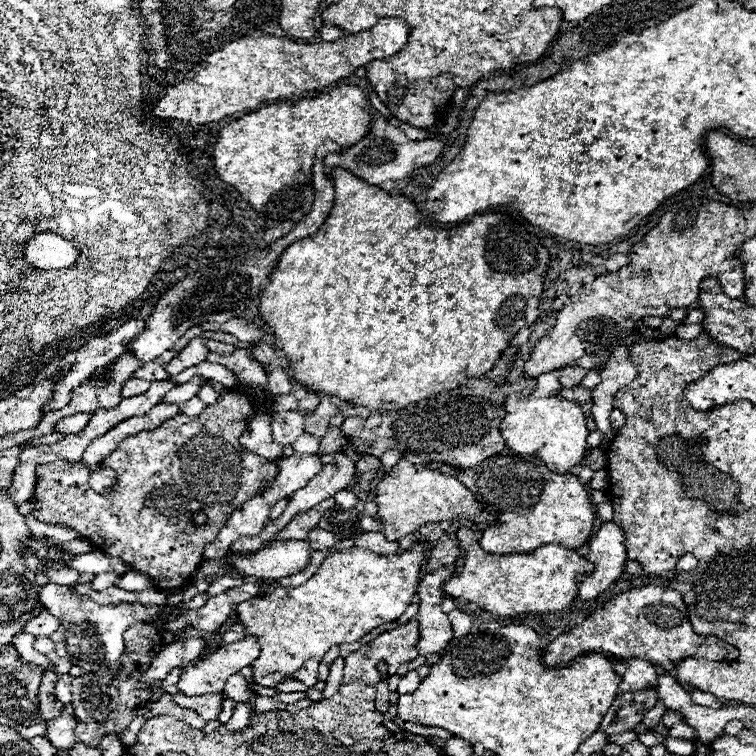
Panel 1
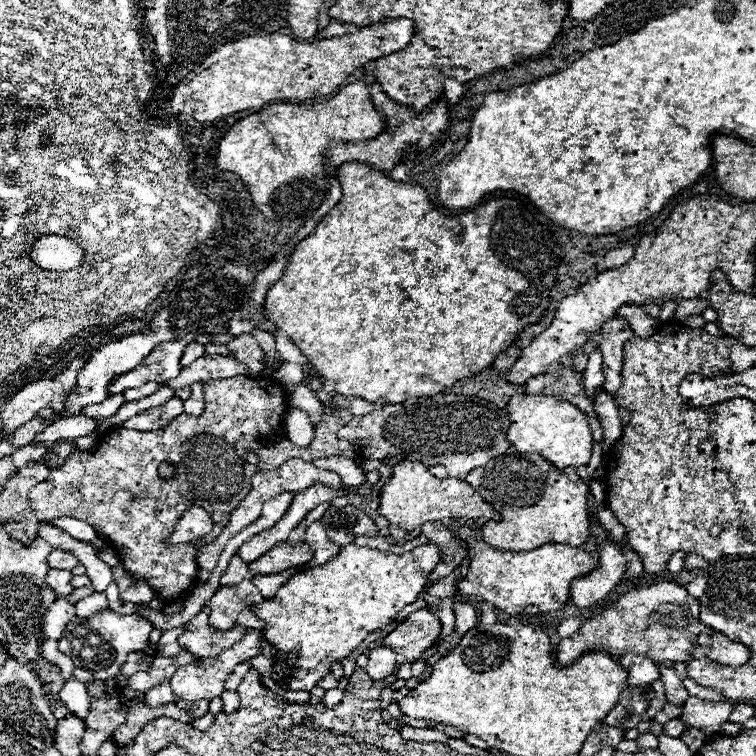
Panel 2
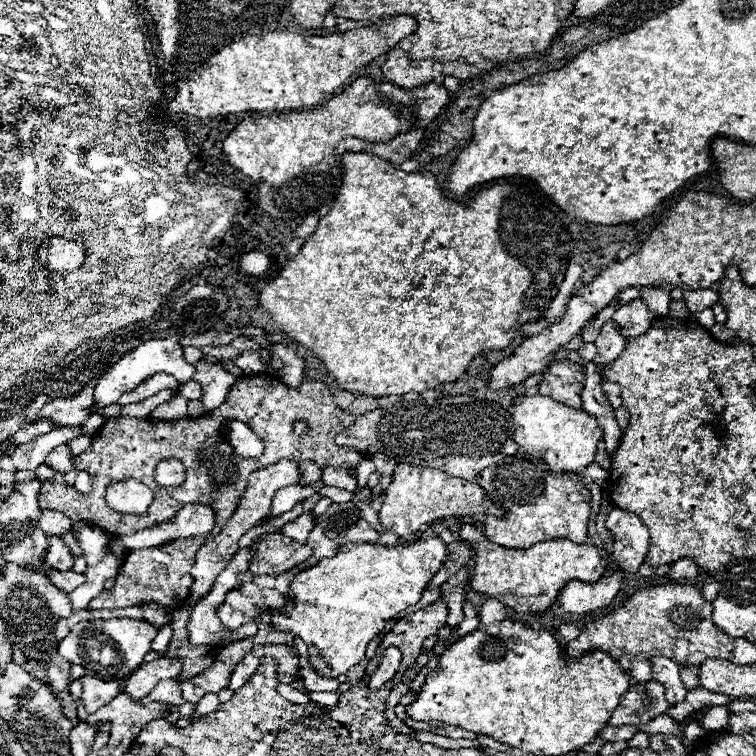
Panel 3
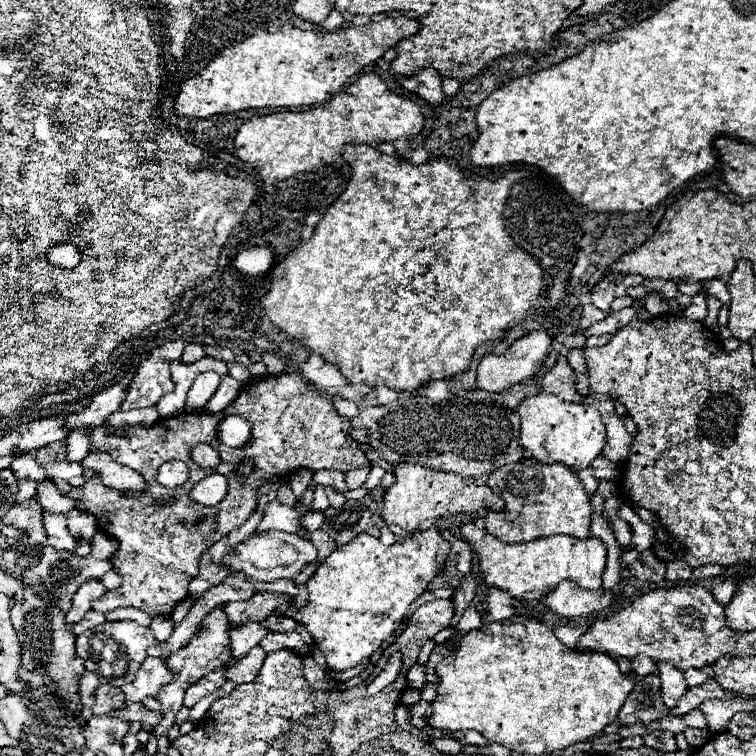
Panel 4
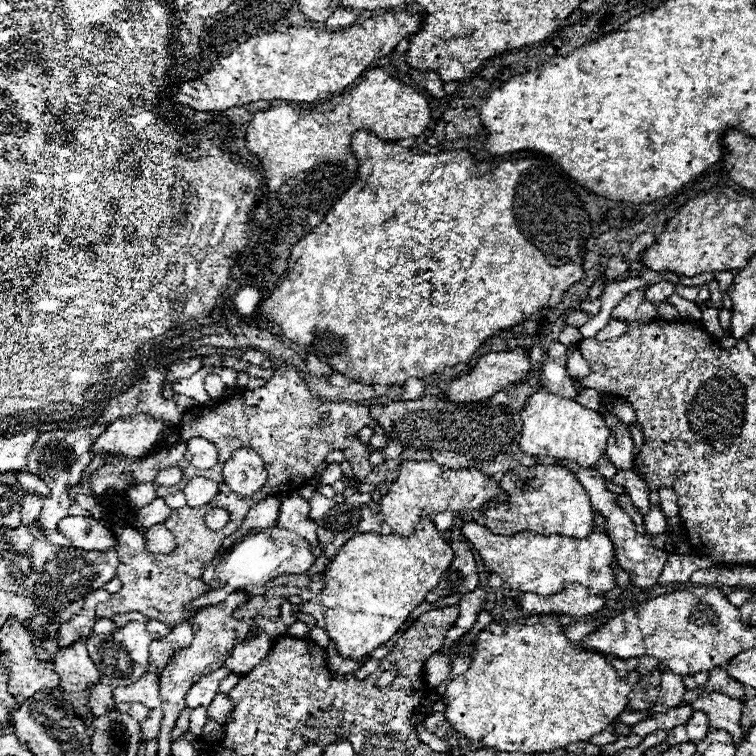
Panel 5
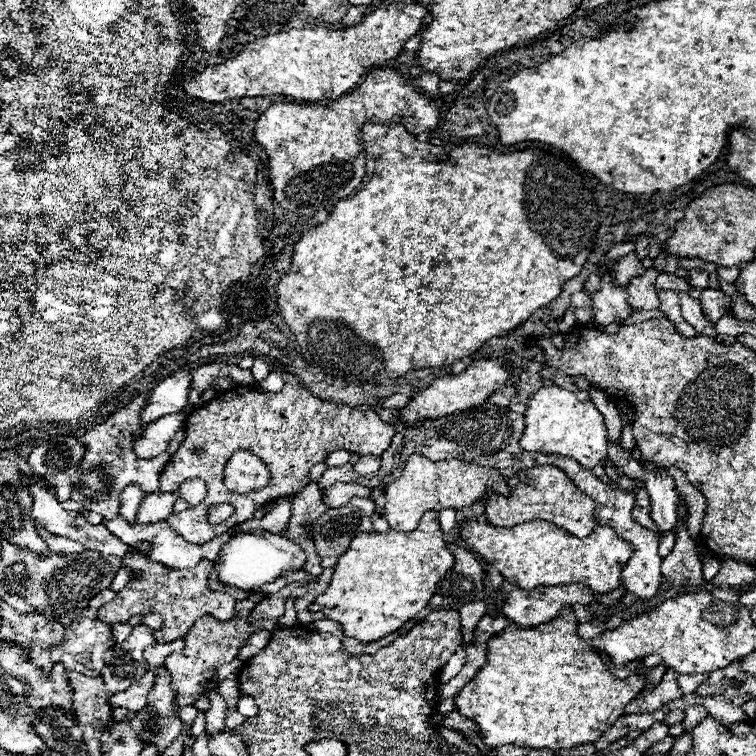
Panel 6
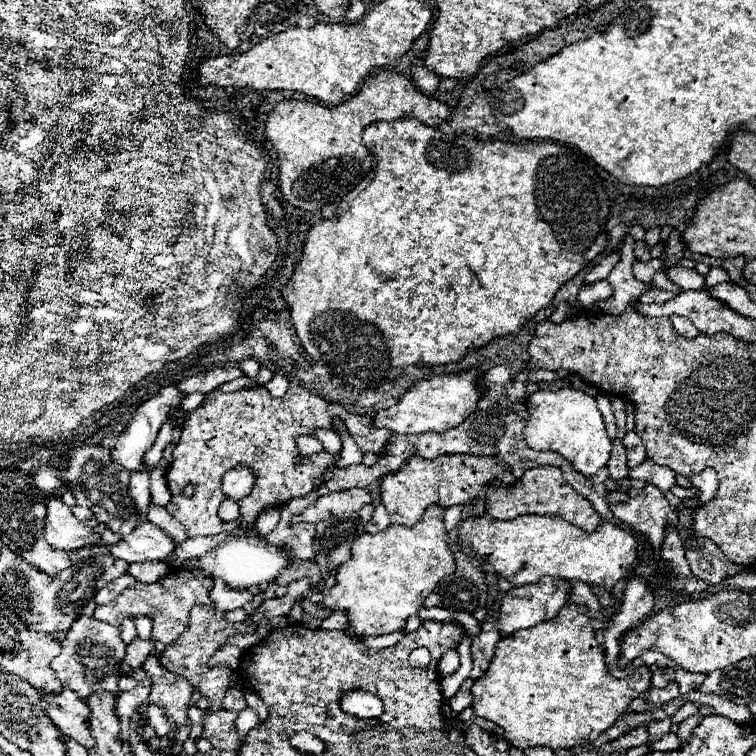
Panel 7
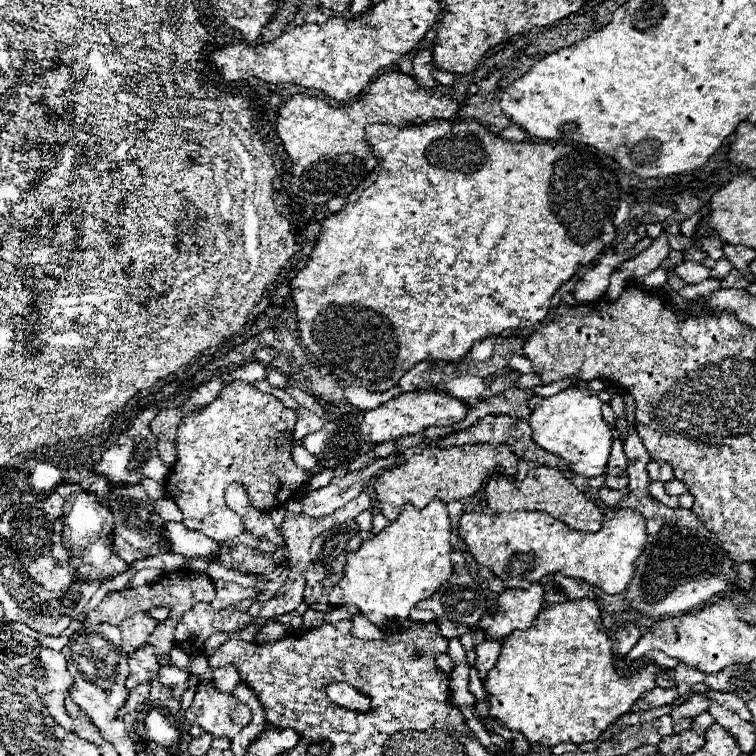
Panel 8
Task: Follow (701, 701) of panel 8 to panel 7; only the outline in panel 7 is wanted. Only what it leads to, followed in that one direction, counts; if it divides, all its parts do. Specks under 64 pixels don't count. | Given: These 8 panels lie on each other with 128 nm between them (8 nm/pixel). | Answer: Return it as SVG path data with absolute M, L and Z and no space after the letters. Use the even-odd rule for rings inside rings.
M694 702L684 704L684 706L682 706L674 716L672 716L672 722L682 722L682 720L686 720L688 716L696 714L696 712L698 712L698 708L700 708L700 704L694 704Z

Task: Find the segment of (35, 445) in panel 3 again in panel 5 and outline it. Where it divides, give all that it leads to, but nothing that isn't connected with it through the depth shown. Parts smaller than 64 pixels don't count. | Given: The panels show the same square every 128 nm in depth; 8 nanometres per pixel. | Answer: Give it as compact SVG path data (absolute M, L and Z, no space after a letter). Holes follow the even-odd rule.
M20 470L20 472L16 472L16 476L18 476L18 482L22 484L24 490L36 492L40 496L48 496L48 486L36 474L32 474L28 470Z

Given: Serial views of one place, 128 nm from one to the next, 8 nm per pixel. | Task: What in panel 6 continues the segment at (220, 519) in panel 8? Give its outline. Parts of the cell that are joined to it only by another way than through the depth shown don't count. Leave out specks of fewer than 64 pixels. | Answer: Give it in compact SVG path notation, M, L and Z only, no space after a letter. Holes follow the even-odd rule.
M284 372L282 378L284 378L284 386L282 386L280 392L263 392L256 387L236 386L232 390L226 390L226 392L218 394L208 404L196 408L194 412L190 412L186 416L184 426L182 426L186 438L184 438L182 446L178 448L178 452L170 458L170 462L160 472L160 492L176 492L180 488L180 484L190 480L190 478L202 478L208 484L208 494L206 494L202 504L190 506L188 510L172 514L168 518L170 528L176 534L180 534L186 542L190 542L190 544L206 544L214 536L218 536L218 534L222 534L222 532L226 532L226 530L230 530L230 528L234 528L234 526L238 526L238 524L242 524L246 520L252 520L252 514L262 504L272 502L276 498L298 494L310 482L310 478L308 478L310 468L314 464L322 462L332 450L348 450L348 452L354 452L358 456L368 456L368 454L382 456L382 452L388 450L388 444L390 444L390 440L394 436L394 428L390 424L386 424L386 422L380 422L378 414L374 410L358 410L358 408L350 408L350 406L344 406L344 404L320 400L320 398L312 396L304 388L304 384L296 376L292 376L290 372ZM236 450L252 450L270 468L270 474L272 474L270 476L270 484L264 490L252 492L252 494L226 492L226 486L222 484L222 470L224 470L228 458L232 456L232 452L236 452ZM222 502L232 504L236 508L234 514L226 522L222 522L218 526L208 524L208 520L206 520L208 508L216 506L216 504L222 504Z

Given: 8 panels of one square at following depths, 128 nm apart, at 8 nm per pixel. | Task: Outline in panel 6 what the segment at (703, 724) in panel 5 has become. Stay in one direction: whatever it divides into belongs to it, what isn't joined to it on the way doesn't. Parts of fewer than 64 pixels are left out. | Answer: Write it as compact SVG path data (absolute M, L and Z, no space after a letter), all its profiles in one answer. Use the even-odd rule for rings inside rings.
M690 706L688 710L686 710L686 716L684 716L684 722L682 722L682 726L688 730L688 732L692 732L704 718L708 716L708 712L706 712L706 708L700 708L700 706Z

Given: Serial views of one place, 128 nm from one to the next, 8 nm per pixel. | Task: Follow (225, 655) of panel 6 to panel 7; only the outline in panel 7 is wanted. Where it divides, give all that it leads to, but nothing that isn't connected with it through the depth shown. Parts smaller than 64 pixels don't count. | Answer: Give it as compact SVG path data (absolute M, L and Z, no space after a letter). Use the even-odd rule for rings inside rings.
M196 606L190 612L188 632L184 632L180 638L176 638L172 644L168 644L166 650L162 652L162 666L168 668L174 674L180 674L182 678L186 678L192 684L192 688L200 692L202 698L208 698L208 702L210 702L208 712L212 714L216 710L222 710L222 698L224 698L224 694L228 690L230 668L226 664L220 664L216 668L210 668L208 666L208 660L212 658L214 652L218 652L228 642L230 636L236 636L236 634L254 634L254 632L256 632L256 624L252 624L250 614L248 614L248 620L246 622L232 624L232 622L228 622L224 618L222 612L210 610L206 606ZM212 632L216 636L212 636Z

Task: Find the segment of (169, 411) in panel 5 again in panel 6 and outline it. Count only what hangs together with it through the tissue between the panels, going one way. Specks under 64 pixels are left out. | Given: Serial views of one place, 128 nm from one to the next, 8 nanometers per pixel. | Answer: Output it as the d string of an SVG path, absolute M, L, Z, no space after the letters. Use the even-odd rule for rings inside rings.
M140 394L132 398L132 402L118 412L114 412L106 422L88 430L80 442L86 444L88 452L80 462L76 476L72 478L72 500L76 494L82 494L80 504L84 510L94 510L104 518L112 518L120 512L120 492L128 484L138 484L145 495L159 491L159 474L162 466L170 460L170 455L164 451L156 458L138 458L134 454L134 440L142 432L142 410L148 406L148 394Z

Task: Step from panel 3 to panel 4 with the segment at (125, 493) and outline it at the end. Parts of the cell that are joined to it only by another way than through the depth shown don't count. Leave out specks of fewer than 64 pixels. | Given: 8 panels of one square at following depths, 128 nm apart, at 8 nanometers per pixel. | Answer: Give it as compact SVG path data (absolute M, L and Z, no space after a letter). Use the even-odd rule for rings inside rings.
M88 454L82 460L82 466L94 470L106 486L110 486L118 492L134 494L134 492L146 490L146 480L142 480L142 476L138 472L118 466L116 462L112 462L112 458L108 454Z

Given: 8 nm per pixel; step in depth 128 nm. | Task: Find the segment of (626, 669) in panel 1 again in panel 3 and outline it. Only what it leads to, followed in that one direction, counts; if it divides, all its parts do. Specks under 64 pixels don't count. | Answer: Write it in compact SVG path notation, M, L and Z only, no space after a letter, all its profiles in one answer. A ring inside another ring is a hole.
M638 660L634 668L630 670L630 678L636 682L648 682L652 680L652 664L648 660Z

